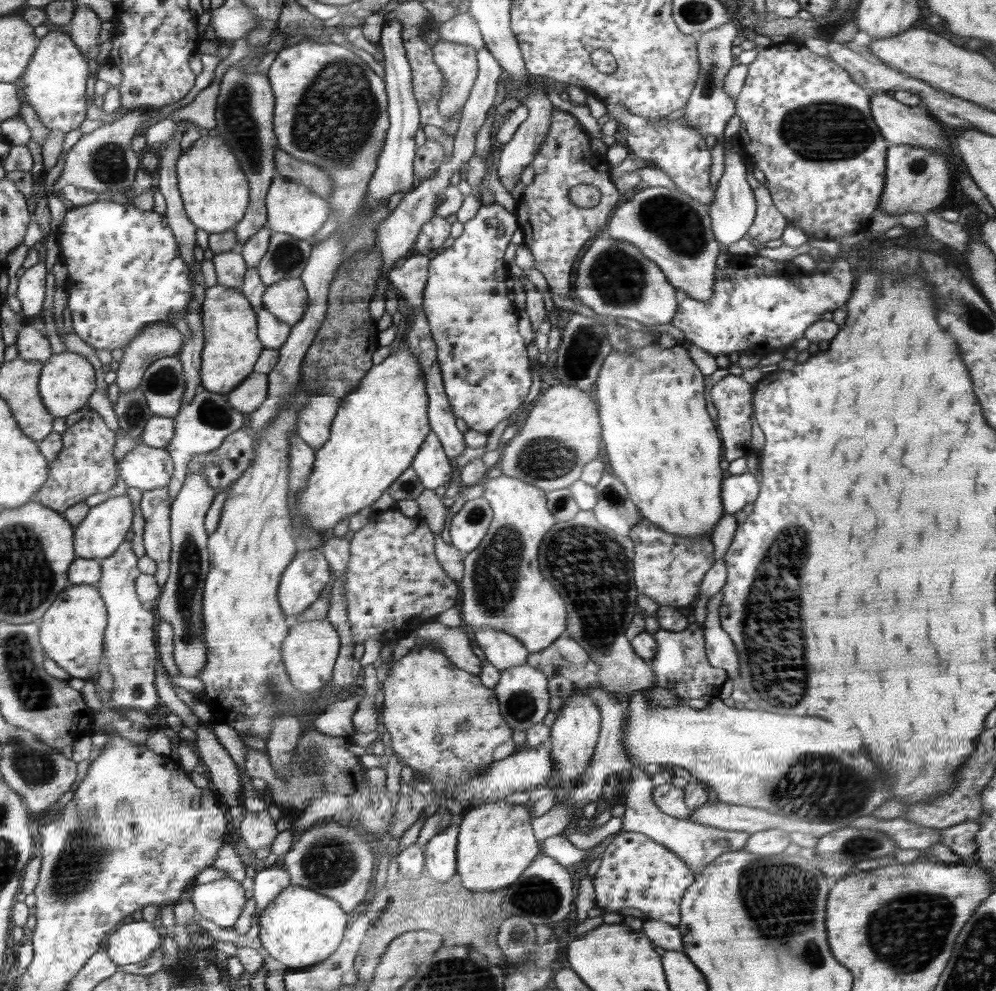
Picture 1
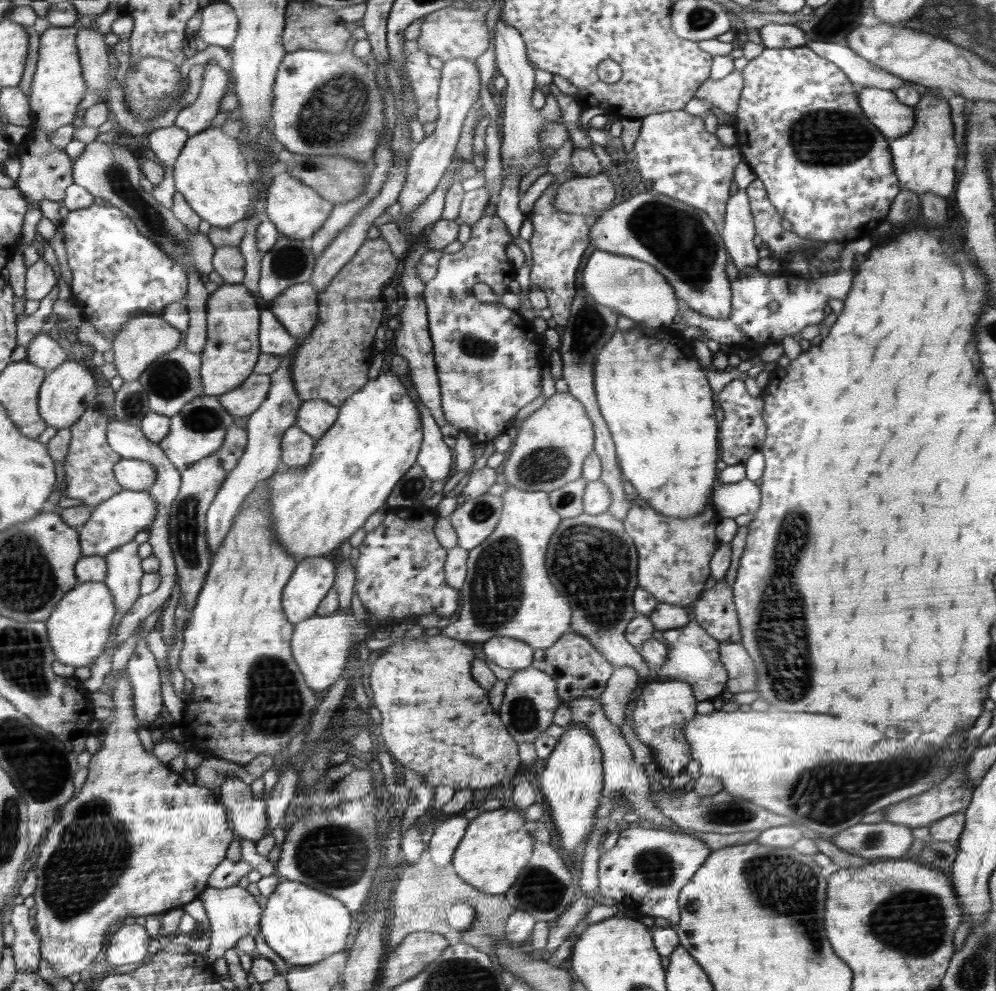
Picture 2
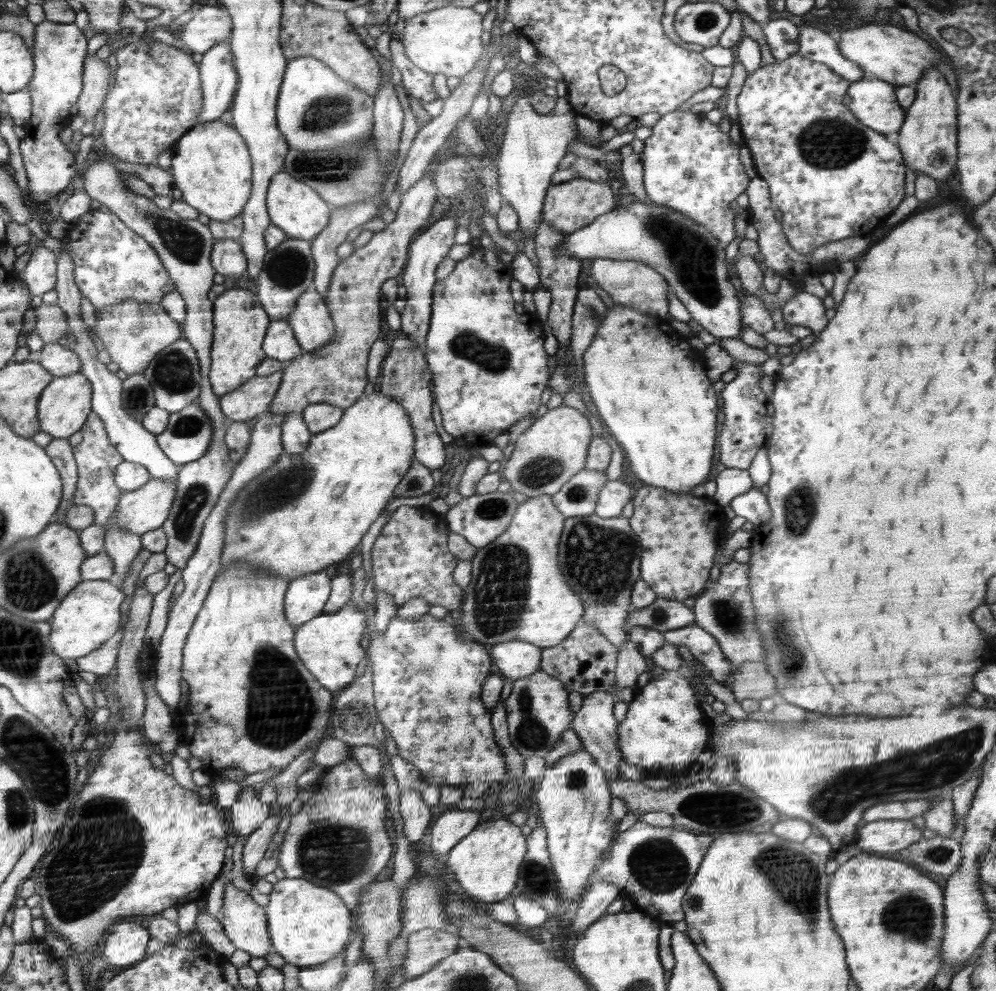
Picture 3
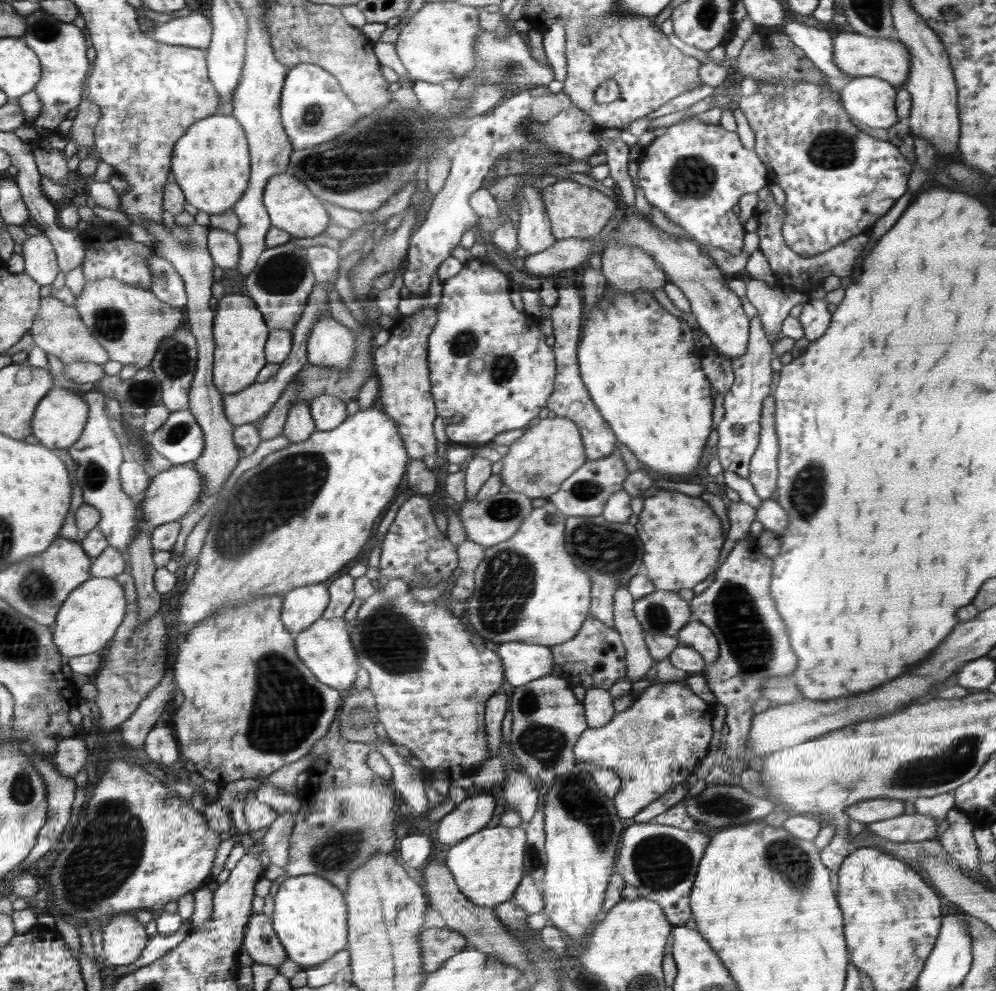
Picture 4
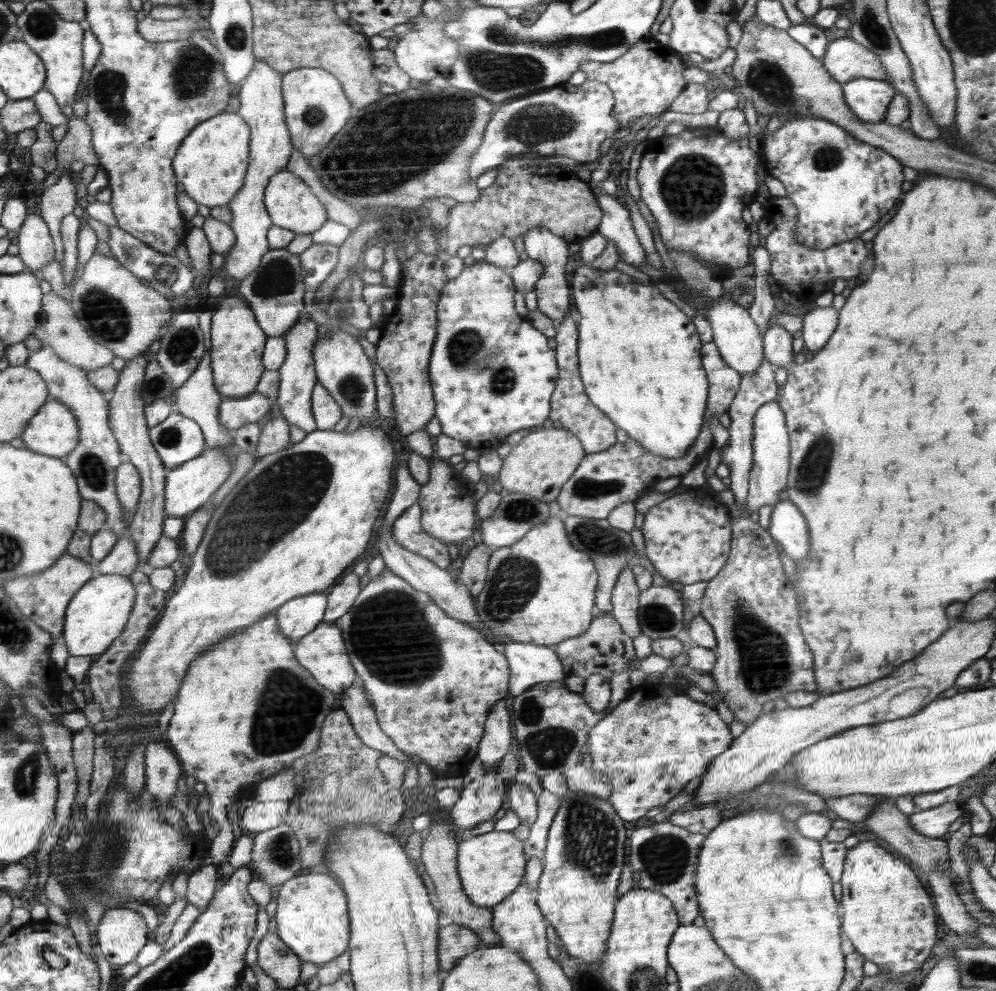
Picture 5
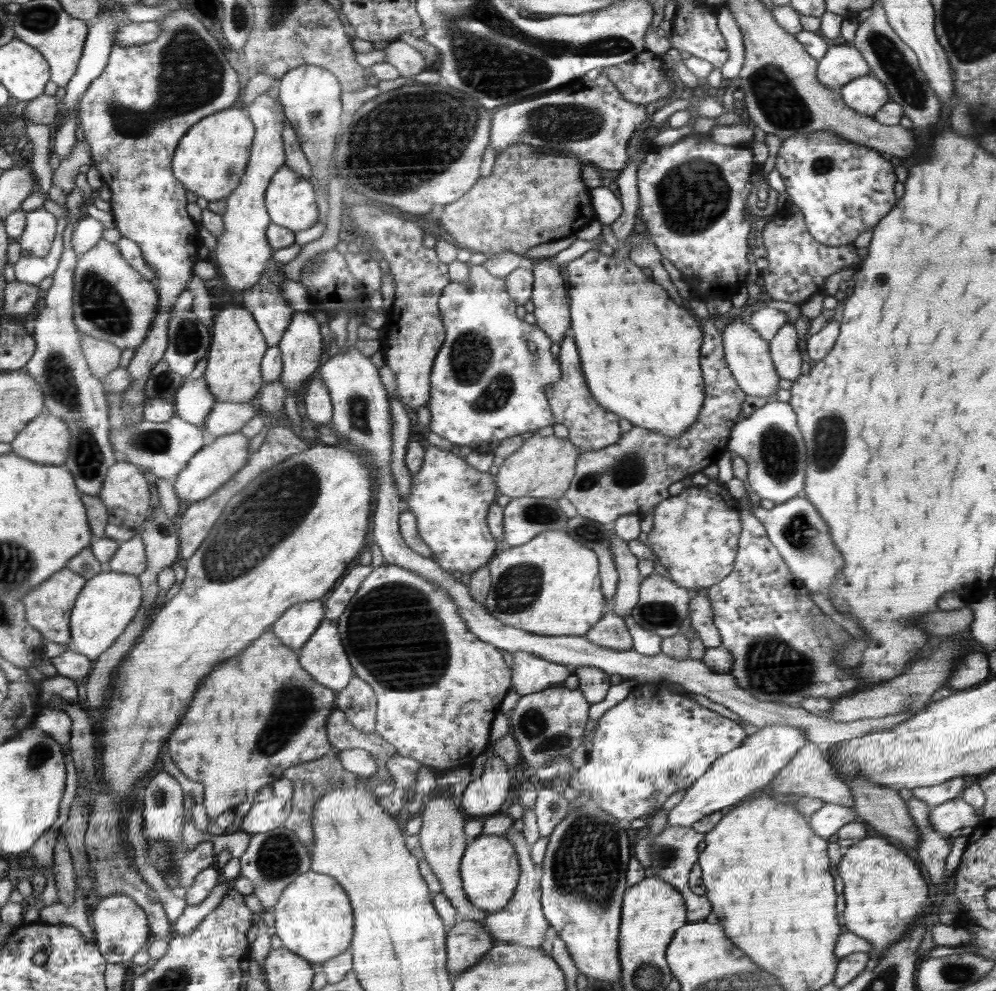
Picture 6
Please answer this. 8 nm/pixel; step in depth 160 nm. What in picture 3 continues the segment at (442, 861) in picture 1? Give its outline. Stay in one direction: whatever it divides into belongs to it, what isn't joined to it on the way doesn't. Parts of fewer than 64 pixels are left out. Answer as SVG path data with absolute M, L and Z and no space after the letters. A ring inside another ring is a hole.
M452 809L434 822L430 830L430 850L436 854L449 854L449 852L478 828L480 811Z

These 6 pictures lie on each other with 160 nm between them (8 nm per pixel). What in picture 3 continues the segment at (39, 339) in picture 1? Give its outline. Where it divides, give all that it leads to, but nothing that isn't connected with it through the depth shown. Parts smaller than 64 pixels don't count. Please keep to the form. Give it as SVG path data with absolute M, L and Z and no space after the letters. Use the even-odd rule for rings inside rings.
M64 343L44 344L40 353L37 362L49 369L53 376L68 376L81 372L79 356L65 348Z

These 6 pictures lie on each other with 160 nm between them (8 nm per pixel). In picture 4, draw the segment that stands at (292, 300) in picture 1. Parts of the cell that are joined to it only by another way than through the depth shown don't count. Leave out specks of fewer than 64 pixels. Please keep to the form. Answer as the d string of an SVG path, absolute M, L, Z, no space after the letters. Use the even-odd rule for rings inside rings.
M327 313L313 326L306 354L312 366L349 368L354 359L354 334Z

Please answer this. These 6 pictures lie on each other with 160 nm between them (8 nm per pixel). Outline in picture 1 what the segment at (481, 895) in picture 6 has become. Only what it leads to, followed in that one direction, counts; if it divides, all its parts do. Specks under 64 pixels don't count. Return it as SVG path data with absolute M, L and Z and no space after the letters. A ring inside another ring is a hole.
M503 799L468 808L462 824L458 826L457 872L461 885L468 890L496 891L507 888L520 878L540 852L538 839L532 834L532 821L532 814L526 810L526 804L510 803Z

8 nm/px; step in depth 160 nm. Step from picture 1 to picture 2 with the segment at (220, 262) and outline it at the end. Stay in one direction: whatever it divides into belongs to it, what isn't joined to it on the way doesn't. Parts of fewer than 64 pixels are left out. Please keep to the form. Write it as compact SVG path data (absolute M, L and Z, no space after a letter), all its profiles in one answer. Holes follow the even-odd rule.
M221 246L213 255L213 270L228 284L238 284L245 277L245 258L237 246Z

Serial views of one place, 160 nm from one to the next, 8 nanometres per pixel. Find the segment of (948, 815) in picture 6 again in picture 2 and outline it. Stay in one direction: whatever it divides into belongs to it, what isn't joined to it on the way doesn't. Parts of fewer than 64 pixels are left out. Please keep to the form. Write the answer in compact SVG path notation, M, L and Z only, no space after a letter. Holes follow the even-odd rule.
M889 821L855 824L832 836L832 843L853 855L875 862L902 858L915 838L912 828Z

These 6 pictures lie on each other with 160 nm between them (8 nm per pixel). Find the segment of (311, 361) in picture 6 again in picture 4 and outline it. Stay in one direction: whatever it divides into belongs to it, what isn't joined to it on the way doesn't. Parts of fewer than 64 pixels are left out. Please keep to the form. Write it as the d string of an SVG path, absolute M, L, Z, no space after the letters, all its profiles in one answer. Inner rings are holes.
M308 401L293 402L293 406L289 408L289 414L283 434L290 444L301 443L308 439L316 430L313 414L310 414L311 406Z

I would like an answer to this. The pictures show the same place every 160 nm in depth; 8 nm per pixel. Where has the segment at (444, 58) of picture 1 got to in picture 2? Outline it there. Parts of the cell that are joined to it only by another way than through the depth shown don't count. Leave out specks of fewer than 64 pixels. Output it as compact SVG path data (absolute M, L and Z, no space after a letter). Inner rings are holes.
M455 58L454 60L449 60L448 62L443 64L442 70L441 70L441 87L438 90L438 112L440 113L437 116L437 120L435 121L436 129L434 132L432 132L431 136L428 136L428 138L424 138L422 142L420 142L417 145L414 145L414 148L412 149L410 158L407 160L407 179L405 180L404 186L402 187L402 190L400 191L399 198L397 200L398 203L400 203L400 215L402 217L408 217L418 205L422 205L422 201L424 199L428 199L428 196L432 194L436 190L436 187L438 186L438 183L440 182L440 179L443 177L443 174L446 172L446 169L449 167L449 164L453 161L453 154L456 152L456 148L458 146L459 138L461 136L462 127L464 126L463 122L466 118L466 115L470 113L470 108L472 108L472 105L477 102L478 98L480 96L480 76L479 76L479 70L475 64L474 60L468 60L467 58Z

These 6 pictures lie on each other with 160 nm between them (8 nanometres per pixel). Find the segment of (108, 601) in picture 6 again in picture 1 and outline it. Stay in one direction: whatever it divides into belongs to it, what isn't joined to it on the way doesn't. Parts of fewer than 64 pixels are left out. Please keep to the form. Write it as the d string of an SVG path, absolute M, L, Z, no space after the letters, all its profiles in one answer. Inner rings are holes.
M77 585L64 588L58 596L58 604L49 608L40 624L40 641L49 658L54 660L72 677L78 680L92 679L100 668L100 656L104 648L106 610L101 594L92 585Z

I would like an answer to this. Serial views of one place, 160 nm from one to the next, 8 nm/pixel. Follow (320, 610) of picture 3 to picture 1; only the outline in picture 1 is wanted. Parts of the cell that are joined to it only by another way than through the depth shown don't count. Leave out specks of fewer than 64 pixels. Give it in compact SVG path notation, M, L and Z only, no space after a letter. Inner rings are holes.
M319 548L298 552L281 577L277 592L286 616L300 615L316 603L329 577L329 561ZM308 562L315 565L312 572L305 570Z

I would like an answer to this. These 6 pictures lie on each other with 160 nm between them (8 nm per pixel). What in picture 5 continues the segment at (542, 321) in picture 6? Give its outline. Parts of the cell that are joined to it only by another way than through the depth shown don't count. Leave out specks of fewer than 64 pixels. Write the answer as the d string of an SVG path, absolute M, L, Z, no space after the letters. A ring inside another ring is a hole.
M543 226L531 228L524 236L525 252L523 256L537 260L545 268L534 290L537 296L537 309L551 318L555 325L562 322L564 314L570 310L570 288L568 288L566 274L564 274L564 266L568 264L568 250L566 250L568 246L566 243L562 237L556 236Z

